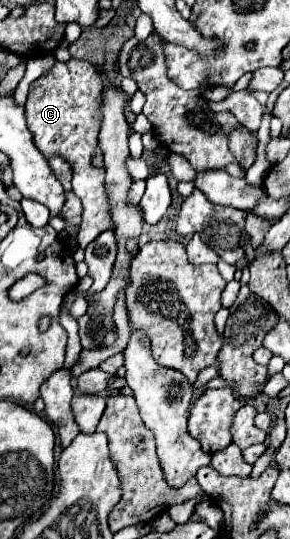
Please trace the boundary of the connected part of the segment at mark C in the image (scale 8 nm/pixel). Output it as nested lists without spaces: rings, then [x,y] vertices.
[[[71,58],[67,62],[55,60],[55,66],[49,74],[41,76],[32,83],[27,102],[25,102],[25,114],[29,118],[27,126],[33,134],[35,146],[47,156],[47,160],[61,156],[65,158],[73,168],[73,192],[83,204],[81,224],[77,232],[79,246],[85,248],[91,240],[95,240],[101,230],[113,228],[113,222],[109,220],[109,204],[105,204],[105,170],[93,166],[93,152],[97,148],[97,132],[99,132],[99,110],[97,110],[97,98],[101,94],[101,78],[97,76],[97,70],[87,60]]]

